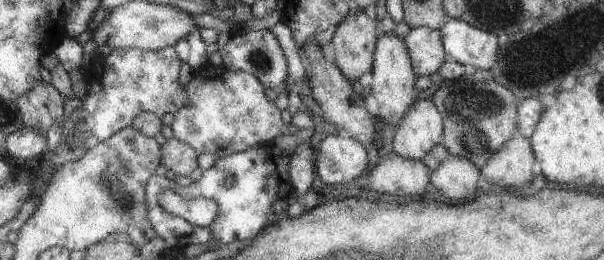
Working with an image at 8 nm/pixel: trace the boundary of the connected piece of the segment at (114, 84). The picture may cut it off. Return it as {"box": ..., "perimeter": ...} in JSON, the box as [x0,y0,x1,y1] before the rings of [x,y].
{"box":[79,47,187,141],"perimeter":[[[174,47],[147,51],[143,49],[113,49],[107,56],[99,56],[91,64],[91,76],[79,107],[86,119],[85,135],[101,141],[113,133],[129,127],[137,114],[149,111],[160,117],[165,112],[175,114],[187,102],[186,92],[177,81],[180,60]]]}

